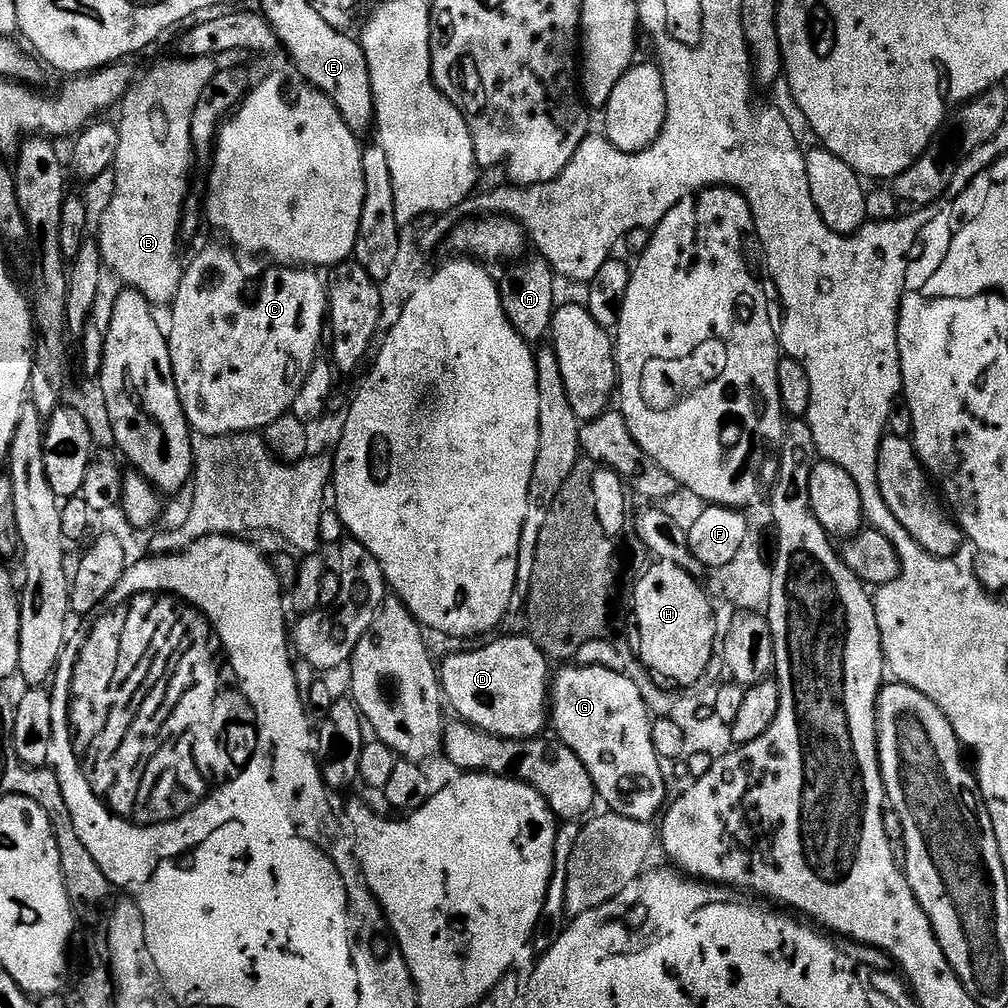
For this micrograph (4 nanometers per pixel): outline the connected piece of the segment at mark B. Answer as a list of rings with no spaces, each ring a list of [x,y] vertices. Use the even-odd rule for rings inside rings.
[[[197,56],[195,58],[179,58],[180,60],[164,60],[161,64],[156,64],[144,77],[140,80],[140,85],[129,87],[124,93],[122,101],[122,109],[124,108],[124,117],[118,120],[120,129],[120,141],[116,147],[116,159],[114,161],[114,187],[111,189],[112,201],[108,204],[108,209],[104,212],[104,217],[100,220],[100,234],[98,233],[98,241],[100,243],[100,252],[103,263],[106,265],[107,271],[113,272],[118,279],[124,283],[133,292],[140,292],[153,306],[171,305],[176,299],[178,290],[180,289],[180,278],[182,275],[182,263],[180,264],[180,244],[182,237],[180,232],[181,217],[186,211],[184,204],[184,191],[188,188],[188,171],[192,168],[192,156],[194,157],[194,149],[191,142],[191,116],[194,114],[195,107],[198,104],[198,98],[202,95],[203,88],[212,78],[214,78],[218,64],[215,59],[206,56]]]

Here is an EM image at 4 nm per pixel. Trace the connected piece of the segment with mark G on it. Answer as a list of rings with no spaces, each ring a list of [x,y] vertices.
[[[579,666],[561,668],[564,669],[557,676],[555,673],[550,684],[550,724],[551,727],[556,727],[555,735],[560,743],[574,750],[574,754],[578,754],[582,766],[586,766],[594,782],[597,797],[603,803],[605,800],[615,815],[625,816],[631,820],[655,821],[655,816],[657,815],[657,819],[661,815],[669,799],[668,788],[664,785],[665,765],[656,752],[652,737],[654,720],[638,686],[623,672]]]

